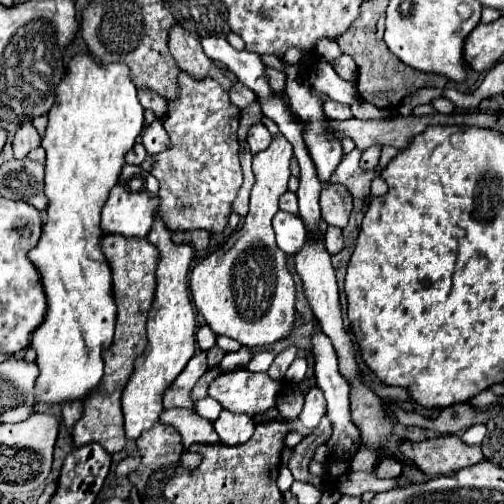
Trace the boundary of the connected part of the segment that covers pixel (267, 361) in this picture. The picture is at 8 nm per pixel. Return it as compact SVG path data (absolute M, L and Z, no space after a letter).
M264 349L264 351L258 351L252 359L250 359L250 363L246 365L250 371L254 371L254 373L258 373L258 371L268 371L268 367L272 365L272 361L274 361L274 353L270 351L270 349Z

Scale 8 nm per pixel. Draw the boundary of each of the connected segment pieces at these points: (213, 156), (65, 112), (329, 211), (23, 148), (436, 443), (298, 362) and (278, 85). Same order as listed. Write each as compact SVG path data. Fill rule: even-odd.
M178 73L178 97L168 99L166 117L162 119L170 137L170 149L152 155L152 175L158 179L160 203L156 217L164 221L168 231L206 229L212 235L224 233L232 203L242 185L242 169L238 161L238 125L240 107L236 107L228 91L210 77L192 79Z
M76 53L68 67L66 67L66 75L62 77L60 85L56 87L56 101L52 105L52 109L48 111L48 127L46 127L46 133L42 137L42 147L46 149L46 197L50 199L50 205L48 205L48 211L46 211L46 223L44 223L44 231L42 231L42 237L40 237L40 243L28 253L28 257L32 259L32 263L38 267L40 275L42 275L42 285L44 285L44 291L46 291L46 297L48 297L48 311L46 311L46 317L44 317L44 323L32 333L32 347L36 349L38 357L36 357L36 365L40 369L40 377L36 381L36 397L40 403L46 403L46 405L64 405L64 403L70 403L70 401L80 401L84 399L92 389L98 387L102 375L104 375L104 361L102 361L102 351L110 347L112 343L112 337L114 337L114 325L116 325L116 305L114 305L114 297L112 297L112 273L110 273L110 267L100 251L100 239L102 239L102 229L100 229L100 211L108 199L108 193L110 189L116 185L118 181L118 175L120 175L120 169L124 165L124 155L134 147L136 143L136 137L140 135L144 127L144 107L140 105L138 97L136 97L136 85L130 77L130 71L126 69L124 63L100 63L96 61L90 53Z
M326 183L320 193L322 219L334 227L346 227L352 213L352 195L340 183Z
M22 123L14 135L12 145L14 145L14 157L24 159L30 153L30 149L40 145L40 135L32 123Z
M444 435L436 439L426 439L420 443L402 441L398 445L402 457L410 459L422 473L436 477L436 475L450 475L458 469L484 461L480 445L466 445L456 435Z
M296 357L294 363L290 365L288 373L286 373L286 379L292 381L292 383L300 383L306 375L306 369L308 369L308 361L304 357Z
M268 67L268 69L266 69L266 79L268 79L270 87L272 87L276 93L282 93L282 91L284 91L284 81L286 81L286 77L284 77L282 71Z

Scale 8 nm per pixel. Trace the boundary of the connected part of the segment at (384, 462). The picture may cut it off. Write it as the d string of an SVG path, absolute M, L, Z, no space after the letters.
M385 457L375 467L375 475L381 479L395 478L402 473L402 463L394 457Z

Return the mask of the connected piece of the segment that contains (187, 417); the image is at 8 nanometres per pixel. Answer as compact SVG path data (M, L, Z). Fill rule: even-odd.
M164 409L164 413L160 415L160 423L178 429L184 445L188 447L194 443L218 443L220 441L216 437L216 431L212 429L212 423L200 417L192 409Z

